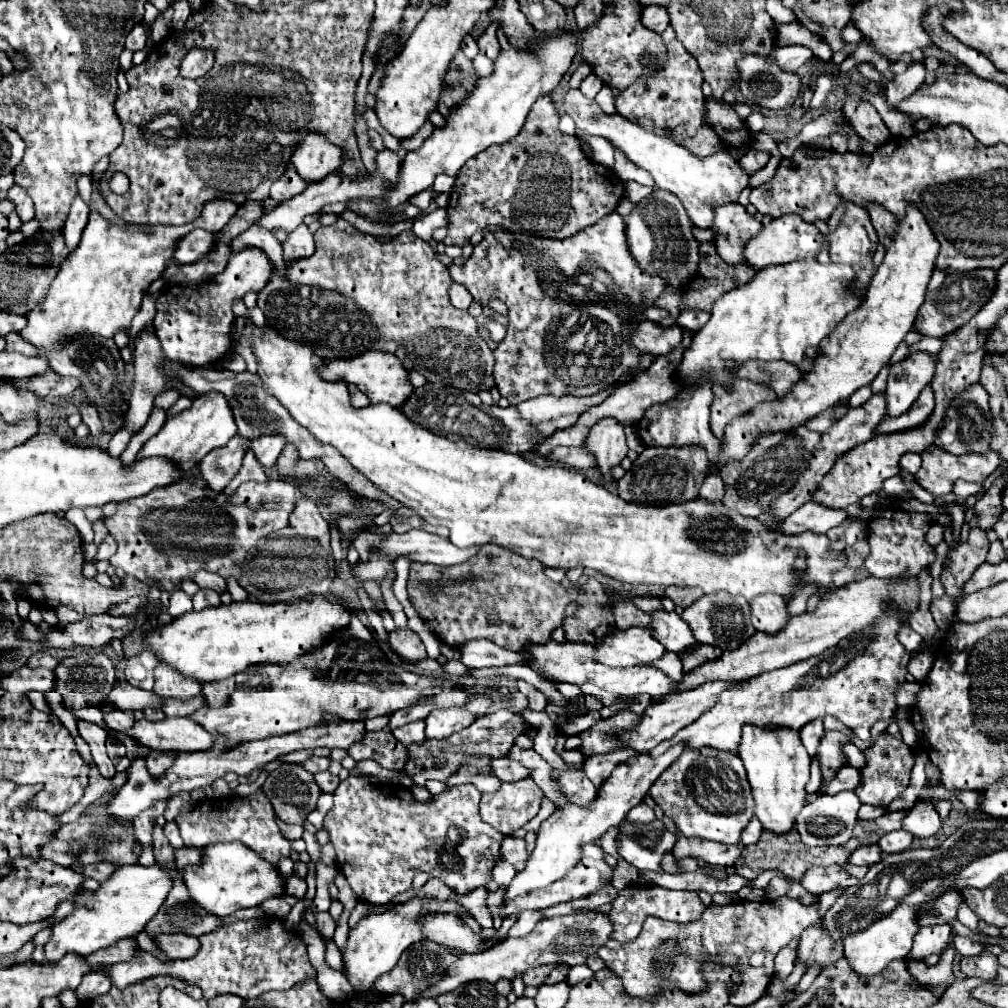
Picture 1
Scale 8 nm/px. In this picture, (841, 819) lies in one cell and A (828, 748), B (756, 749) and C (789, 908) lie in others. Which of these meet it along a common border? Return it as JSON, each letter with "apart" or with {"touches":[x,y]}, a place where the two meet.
{"A":"apart","B":{"touches":[798,814]},"C":"apart"}

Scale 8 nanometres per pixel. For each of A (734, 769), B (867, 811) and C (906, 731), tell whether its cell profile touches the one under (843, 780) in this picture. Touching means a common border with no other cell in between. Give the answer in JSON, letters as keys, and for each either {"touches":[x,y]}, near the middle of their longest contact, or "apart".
{"A":"apart","B":"apart","C":"apart"}

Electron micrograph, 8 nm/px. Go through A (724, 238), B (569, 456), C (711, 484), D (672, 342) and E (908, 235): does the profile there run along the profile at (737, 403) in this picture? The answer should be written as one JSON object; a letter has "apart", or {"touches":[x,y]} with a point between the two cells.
{"A":"apart","B":"apart","C":"apart","D":"apart","E":{"touches":[744,415]}}

